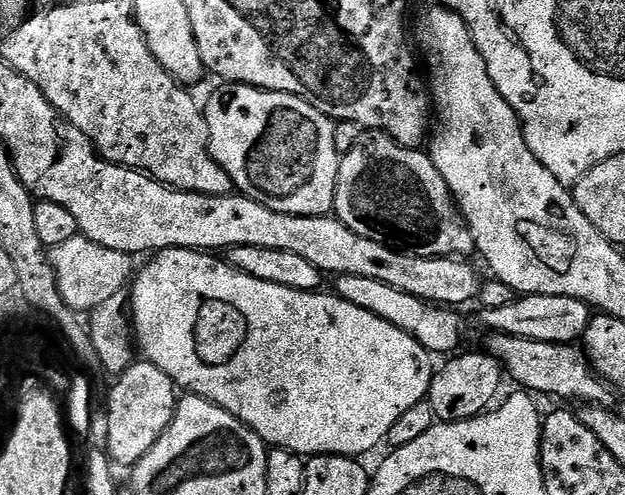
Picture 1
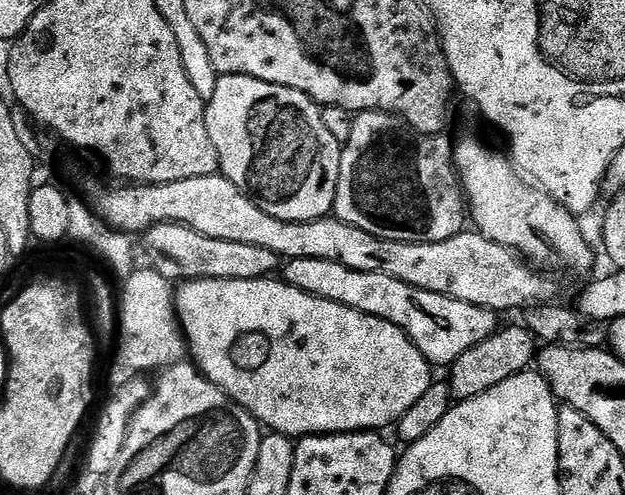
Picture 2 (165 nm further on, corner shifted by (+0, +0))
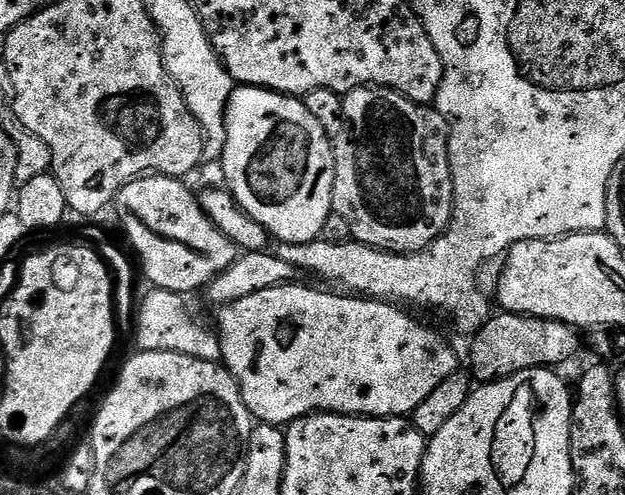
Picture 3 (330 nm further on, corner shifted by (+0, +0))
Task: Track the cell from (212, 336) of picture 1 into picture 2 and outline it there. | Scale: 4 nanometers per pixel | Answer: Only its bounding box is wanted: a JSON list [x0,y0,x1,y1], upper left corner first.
[175,278,434,438]

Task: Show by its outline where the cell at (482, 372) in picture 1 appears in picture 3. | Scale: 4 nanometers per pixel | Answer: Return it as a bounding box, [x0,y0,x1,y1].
[468,311,580,384]

